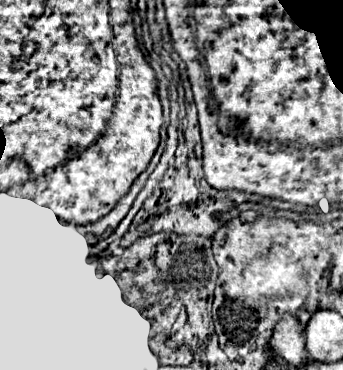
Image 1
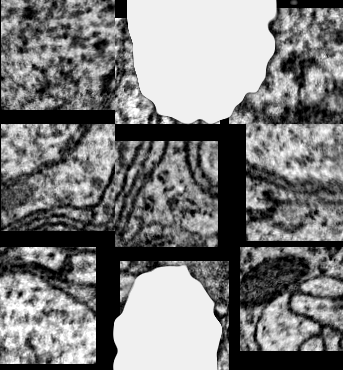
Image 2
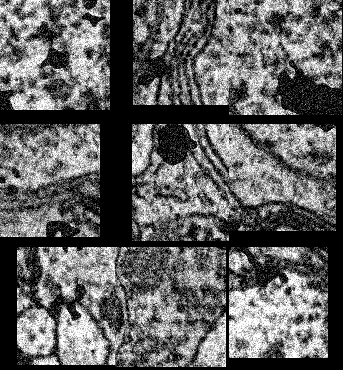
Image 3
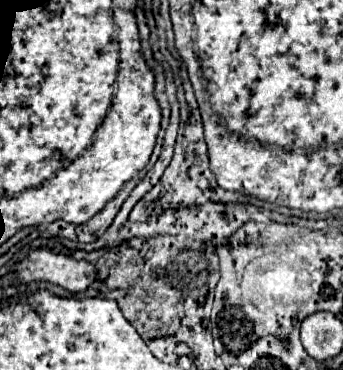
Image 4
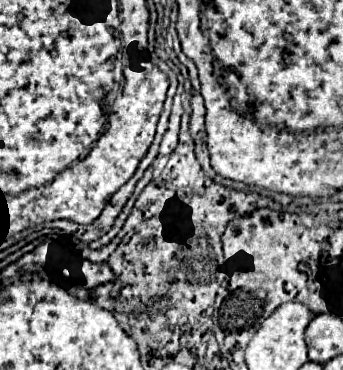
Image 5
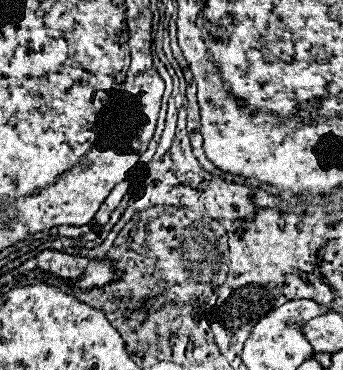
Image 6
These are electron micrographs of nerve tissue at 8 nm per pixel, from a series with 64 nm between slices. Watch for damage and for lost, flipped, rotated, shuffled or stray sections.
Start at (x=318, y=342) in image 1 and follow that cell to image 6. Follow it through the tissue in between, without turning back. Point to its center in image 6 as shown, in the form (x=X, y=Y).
(x=330, y=334)

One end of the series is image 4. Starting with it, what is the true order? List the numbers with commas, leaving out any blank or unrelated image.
4, 1, 3, 5, 6, 2

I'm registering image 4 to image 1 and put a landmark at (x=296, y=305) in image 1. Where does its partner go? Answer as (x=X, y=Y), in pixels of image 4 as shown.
(x=292, y=306)

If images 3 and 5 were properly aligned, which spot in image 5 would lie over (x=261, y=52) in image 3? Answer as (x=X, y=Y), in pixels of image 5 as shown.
(x=79, y=61)

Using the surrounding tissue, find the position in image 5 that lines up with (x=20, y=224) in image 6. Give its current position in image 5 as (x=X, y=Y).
(x=19, y=217)

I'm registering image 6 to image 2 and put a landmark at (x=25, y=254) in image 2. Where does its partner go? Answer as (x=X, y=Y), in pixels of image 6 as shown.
(x=45, y=266)

